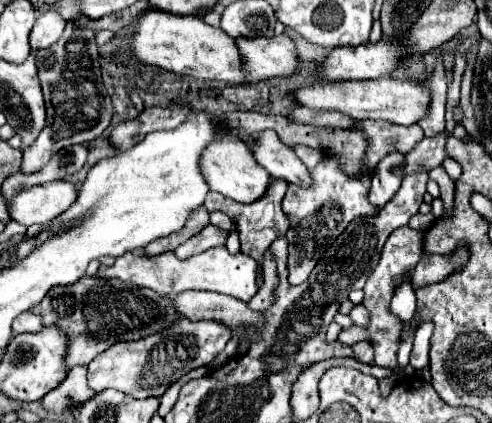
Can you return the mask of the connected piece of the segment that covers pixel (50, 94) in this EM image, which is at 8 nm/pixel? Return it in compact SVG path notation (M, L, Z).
M78 16L66 22L66 30L56 44L44 50L36 50L36 66L38 78L42 84L42 92L46 98L46 128L40 132L36 142L24 152L22 172L30 174L42 170L48 164L48 158L58 150L78 144L90 142L98 138L112 120L112 100L106 94L100 72L100 50L96 46L96 32L84 26L76 26Z

